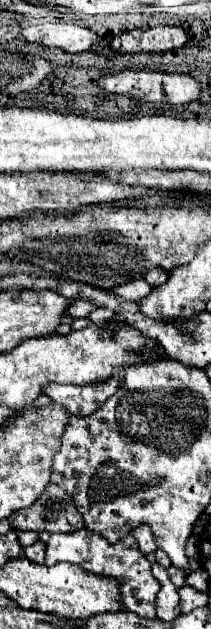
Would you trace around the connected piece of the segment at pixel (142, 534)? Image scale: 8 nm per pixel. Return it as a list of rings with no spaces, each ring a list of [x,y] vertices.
[[[139,525],[139,527],[133,531],[133,537],[137,539],[137,545],[139,545],[139,549],[141,549],[145,555],[157,549],[155,539],[153,539],[153,533],[151,533],[151,529],[149,529],[147,525]]]

